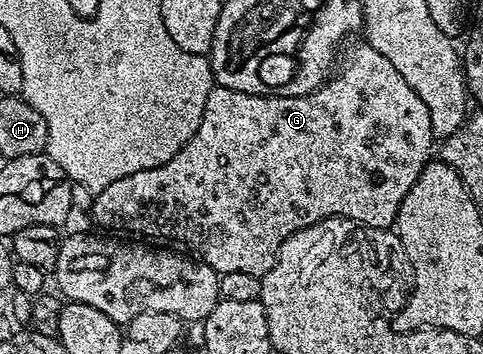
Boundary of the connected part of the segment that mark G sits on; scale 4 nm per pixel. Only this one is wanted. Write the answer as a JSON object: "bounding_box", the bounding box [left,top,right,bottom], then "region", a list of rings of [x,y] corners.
{"bounding_box":[93,42,435,278],"region":[[[367,42],[353,44],[349,49],[346,47],[345,61],[336,69],[332,78],[326,79],[325,83],[314,92],[308,92],[302,96],[252,96],[242,92],[233,92],[229,88],[215,86],[207,94],[207,106],[203,110],[203,118],[195,130],[195,134],[184,146],[163,166],[155,166],[151,170],[139,170],[135,174],[127,174],[127,178],[119,178],[119,182],[111,182],[103,191],[96,193],[93,199],[93,220],[102,224],[102,229],[113,230],[118,224],[129,232],[142,232],[145,236],[162,236],[165,240],[178,240],[186,244],[200,259],[213,267],[218,274],[225,272],[238,272],[241,276],[254,276],[260,278],[271,270],[277,261],[277,251],[299,230],[311,226],[320,220],[326,220],[332,216],[342,216],[348,220],[354,220],[360,224],[366,224],[372,228],[392,229],[397,223],[399,206],[403,198],[407,198],[407,190],[415,184],[415,178],[424,170],[425,165],[430,163],[429,151],[434,151],[435,137],[431,130],[431,114],[427,114],[427,106],[423,98],[407,86],[403,74],[379,54]]]}

